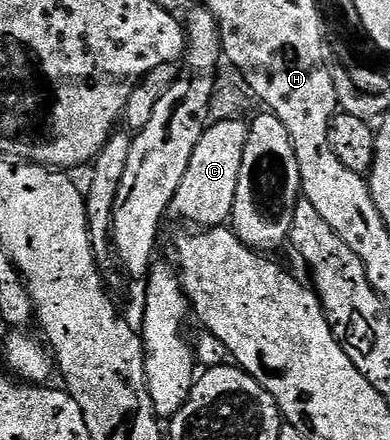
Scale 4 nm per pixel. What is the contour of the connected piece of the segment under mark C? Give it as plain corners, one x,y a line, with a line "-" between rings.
216,121
208,124
207,130
197,143
197,151
193,151
193,159
189,159
189,171
185,171
185,179
181,179
181,187
177,187
177,195
173,195
170,212
176,213
183,221
192,221
195,227
223,227
230,222
233,203
237,199
237,187
241,175
241,159
245,159
247,146
248,122

